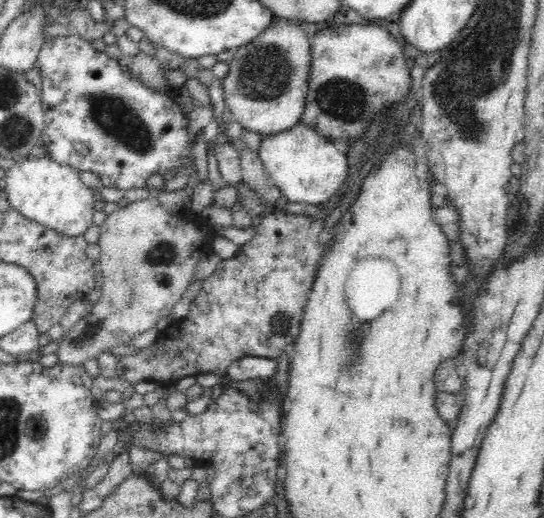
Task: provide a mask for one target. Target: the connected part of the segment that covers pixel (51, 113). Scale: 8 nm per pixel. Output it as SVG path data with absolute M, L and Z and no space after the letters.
M73 33L66 38L48 38L38 53L35 66L40 69L41 108L45 116L40 144L46 147L52 160L70 165L80 172L95 172L103 186L124 191L146 186L148 176L154 172L160 172L167 178L182 169L190 155L186 133L188 122L182 117L171 93L152 92L144 88L130 70L120 70L118 59L106 57L104 51L95 50L88 40Z

